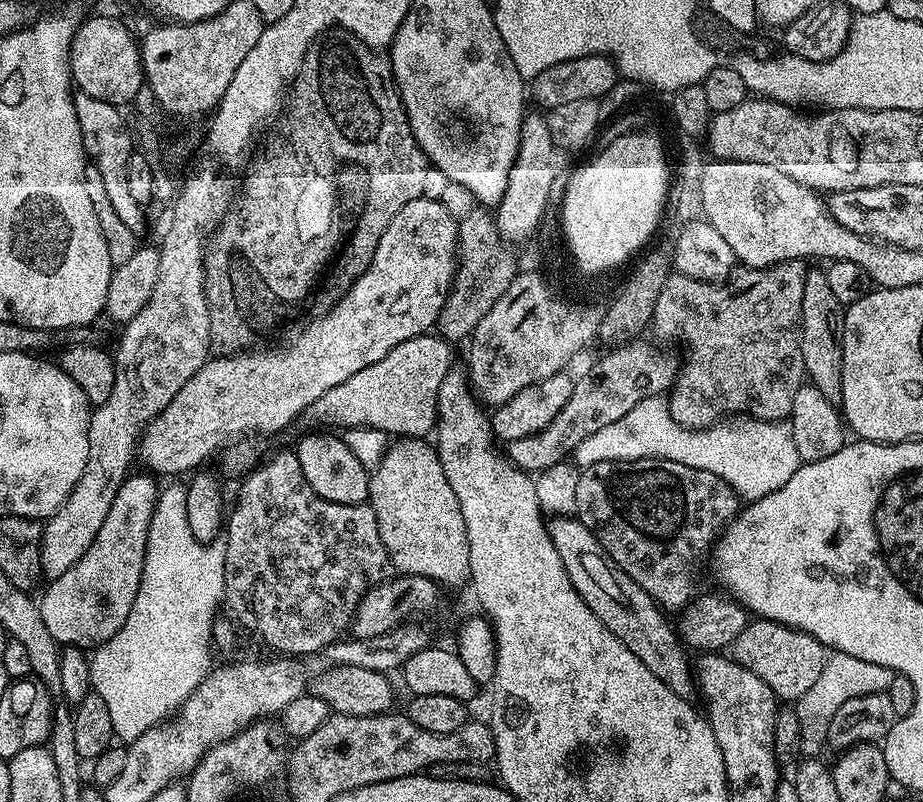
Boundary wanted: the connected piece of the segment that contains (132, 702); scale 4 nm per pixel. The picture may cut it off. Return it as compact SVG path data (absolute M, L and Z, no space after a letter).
M172 482L168 489L159 493L156 501L156 507L152 509L152 521L150 522L150 530L148 531L148 539L144 550L144 565L142 566L142 582L136 588L136 597L134 598L134 606L130 606L130 618L126 618L126 622L118 630L118 634L114 634L104 644L99 645L95 649L96 653L90 656L90 685L91 691L97 692L102 698L102 702L106 702L106 710L110 710L110 722L112 723L113 733L117 737L120 736L121 741L131 742L137 740L142 734L146 734L146 730L155 728L158 724L163 724L178 709L180 709L192 691L197 688L208 675L210 671L210 663L208 664L208 648L213 647L212 643L212 623L218 619L216 607L221 607L224 598L224 546L223 543L213 542L203 544L201 540L196 540L194 534L190 530L190 526L186 522L186 498L188 497L185 485L180 482Z

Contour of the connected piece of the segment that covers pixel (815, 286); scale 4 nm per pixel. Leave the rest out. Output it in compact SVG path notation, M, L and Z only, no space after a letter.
M809 267L806 274L806 290L802 290L802 314L800 315L800 357L804 363L807 379L826 398L839 401L842 390L842 358L844 346L842 329L845 309L830 291L826 271Z

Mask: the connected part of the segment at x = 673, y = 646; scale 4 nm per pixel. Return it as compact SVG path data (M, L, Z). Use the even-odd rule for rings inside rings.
M560 514L556 518L550 524L554 550L558 550L558 558L562 558L577 594L603 625L646 666L650 674L665 682L674 694L691 699L696 692L692 662L686 656L687 651L680 643L675 627L671 627L666 620L664 610L642 586L613 563L597 536L577 517Z

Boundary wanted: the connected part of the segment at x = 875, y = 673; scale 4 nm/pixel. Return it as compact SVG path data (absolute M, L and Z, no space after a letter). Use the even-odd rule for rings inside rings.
M832 652L828 660L822 666L822 674L814 681L814 686L802 694L802 698L795 701L796 717L800 723L800 742L803 751L808 754L816 754L820 747L828 744L828 727L830 718L845 704L849 698L858 698L858 694L874 694L875 692L888 692L891 689L893 672L886 666L878 666L874 662L862 662L862 658L854 658L845 652Z

